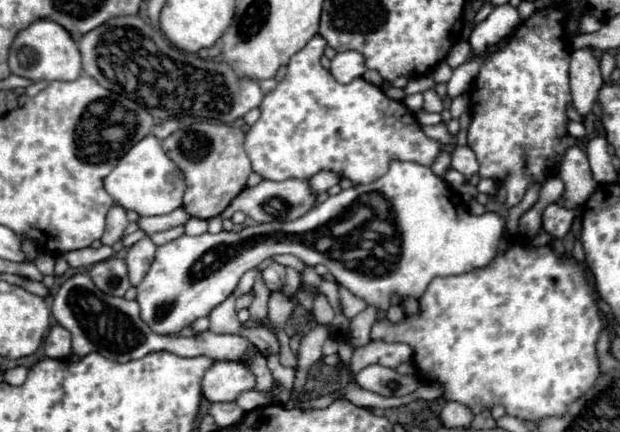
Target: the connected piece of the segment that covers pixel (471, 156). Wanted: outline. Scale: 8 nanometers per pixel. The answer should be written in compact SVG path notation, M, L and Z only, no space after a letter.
M465 145L465 147L455 147L453 157L451 157L451 167L457 169L465 179L475 175L479 171L479 163L475 159L475 153Z

